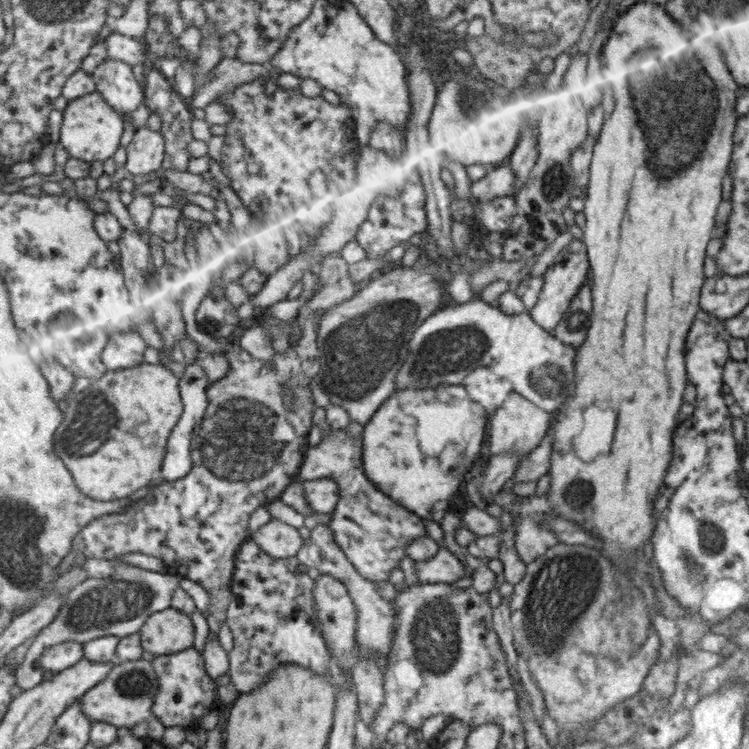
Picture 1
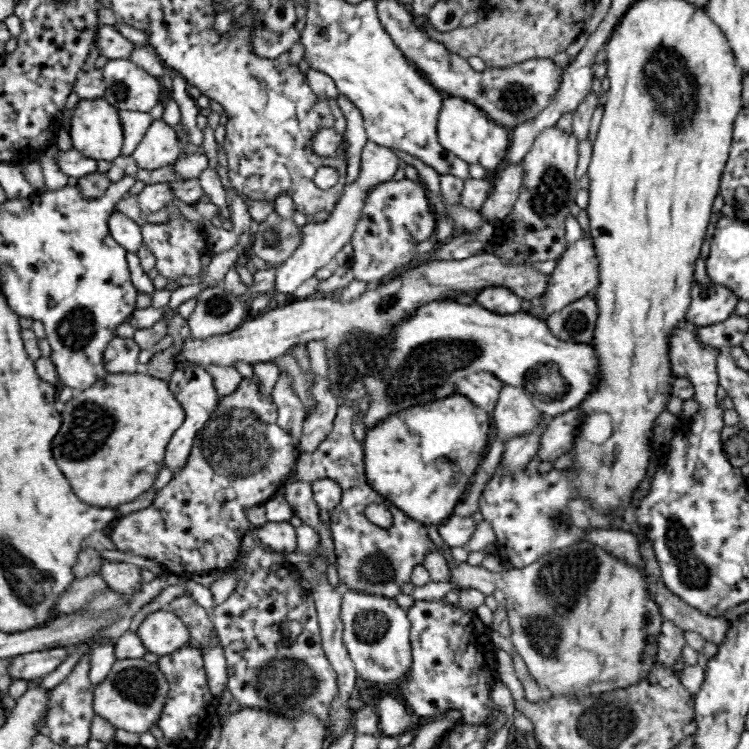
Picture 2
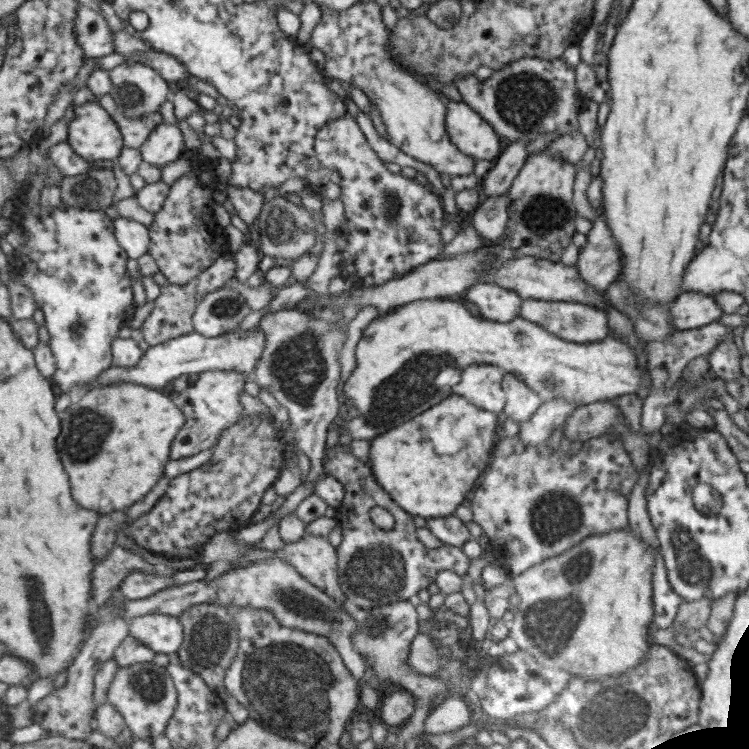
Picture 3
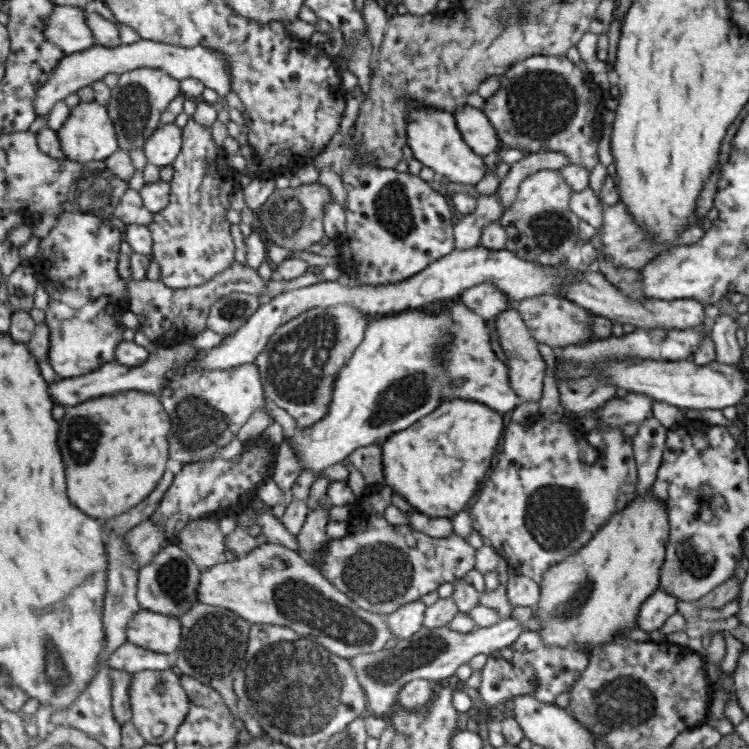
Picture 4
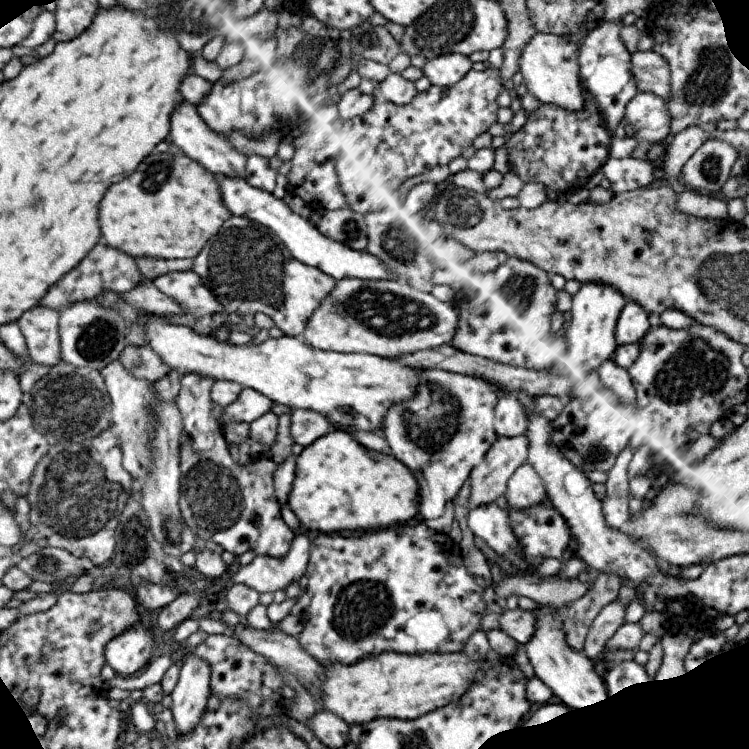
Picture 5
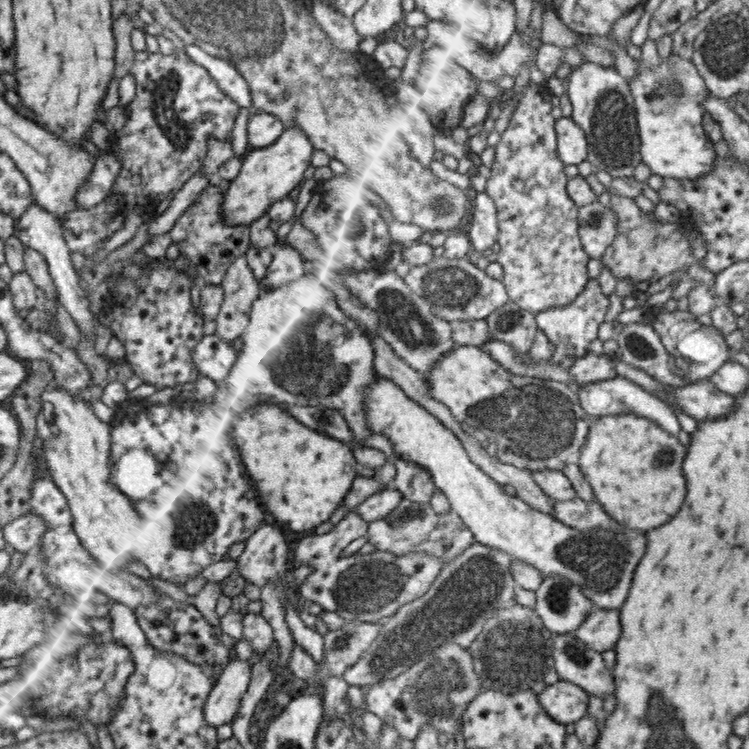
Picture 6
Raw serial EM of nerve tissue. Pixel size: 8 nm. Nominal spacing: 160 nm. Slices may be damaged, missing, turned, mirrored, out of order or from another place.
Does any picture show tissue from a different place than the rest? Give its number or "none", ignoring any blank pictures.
none

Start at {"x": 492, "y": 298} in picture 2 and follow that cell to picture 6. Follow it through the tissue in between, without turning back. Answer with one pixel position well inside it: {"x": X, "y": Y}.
{"x": 287, "y": 265}

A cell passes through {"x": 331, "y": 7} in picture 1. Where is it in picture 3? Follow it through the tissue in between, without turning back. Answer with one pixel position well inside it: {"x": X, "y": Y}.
{"x": 355, "y": 44}

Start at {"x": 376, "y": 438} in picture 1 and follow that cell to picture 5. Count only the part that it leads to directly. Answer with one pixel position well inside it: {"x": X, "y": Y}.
{"x": 337, "y": 485}

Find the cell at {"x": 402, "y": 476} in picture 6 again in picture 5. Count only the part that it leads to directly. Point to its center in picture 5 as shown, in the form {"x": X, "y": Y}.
{"x": 250, "y": 405}

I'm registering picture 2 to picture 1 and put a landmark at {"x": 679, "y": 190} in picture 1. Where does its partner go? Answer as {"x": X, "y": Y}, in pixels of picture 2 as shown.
{"x": 674, "y": 192}

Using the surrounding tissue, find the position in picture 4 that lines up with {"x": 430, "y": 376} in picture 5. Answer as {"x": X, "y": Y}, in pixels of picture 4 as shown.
{"x": 400, "y": 331}

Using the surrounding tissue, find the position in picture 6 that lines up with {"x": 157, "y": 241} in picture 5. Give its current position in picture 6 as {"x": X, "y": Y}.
{"x": 610, "y": 485}

